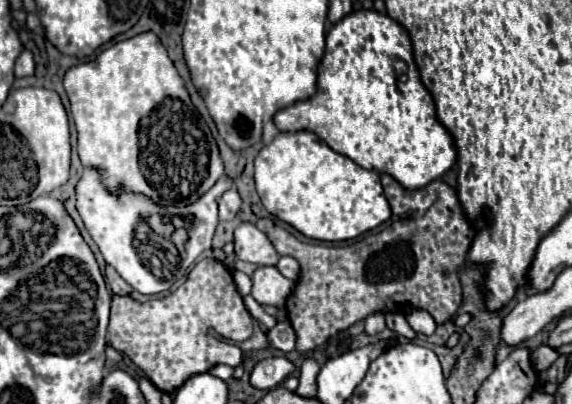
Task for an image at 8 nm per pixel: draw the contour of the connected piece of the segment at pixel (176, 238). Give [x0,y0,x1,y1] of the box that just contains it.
[76,167,232,295]

